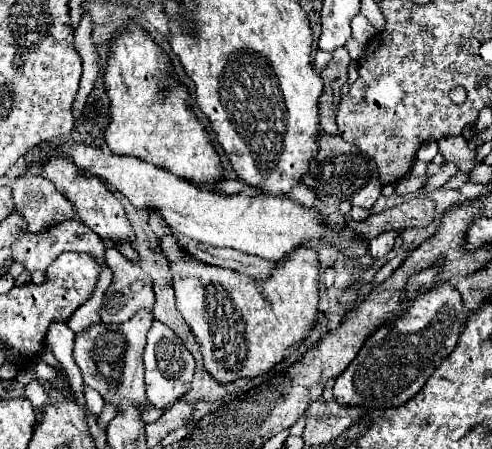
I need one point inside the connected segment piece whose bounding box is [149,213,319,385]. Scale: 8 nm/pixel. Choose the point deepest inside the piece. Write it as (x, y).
(244, 327)

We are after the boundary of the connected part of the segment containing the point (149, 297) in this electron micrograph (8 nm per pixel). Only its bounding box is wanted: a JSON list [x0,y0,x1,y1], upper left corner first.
[103,247,153,323]

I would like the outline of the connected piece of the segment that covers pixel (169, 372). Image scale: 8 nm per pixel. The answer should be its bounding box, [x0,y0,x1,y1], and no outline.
[143,319,195,409]

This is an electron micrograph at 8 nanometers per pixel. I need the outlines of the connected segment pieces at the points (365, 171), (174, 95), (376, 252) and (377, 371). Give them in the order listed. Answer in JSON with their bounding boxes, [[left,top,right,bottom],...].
[[303,135,381,207],[105,23,221,183],[369,231,399,259],[333,263,465,409]]

